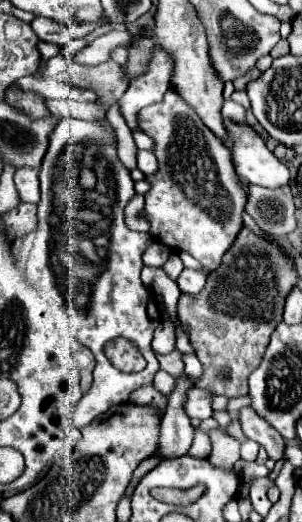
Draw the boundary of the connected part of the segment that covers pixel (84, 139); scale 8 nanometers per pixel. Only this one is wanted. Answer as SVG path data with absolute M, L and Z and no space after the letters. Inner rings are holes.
M64 117L56 123L50 133L50 145L40 165L40 201L38 201L38 229L34 237L34 247L30 251L28 263L24 267L24 275L36 289L50 291L54 301L66 309L66 313L74 319L74 335L80 343L84 343L96 359L94 367L94 383L90 391L80 399L74 411L74 427L88 425L94 417L102 415L114 405L128 401L130 393L142 385L152 383L158 371L158 359L152 353L150 341L154 329L160 325L160 311L150 287L146 287L140 279L140 271L144 267L142 254L146 247L154 241L150 233L136 233L124 225L124 207L136 195L134 181L130 171L118 159L114 147L114 129L102 119L74 119ZM114 337L130 339L140 355L148 361L146 369L140 373L122 373L118 371L104 355L104 345Z

